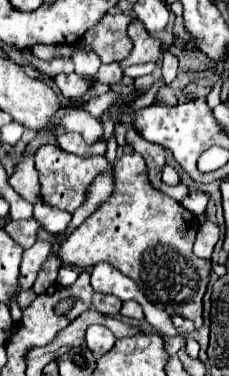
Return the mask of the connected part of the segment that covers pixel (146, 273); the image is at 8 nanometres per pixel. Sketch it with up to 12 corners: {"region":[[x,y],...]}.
{"region":[[138,153],[60,247],[110,263],[168,315],[202,327],[212,261],[196,217],[154,189]]}

